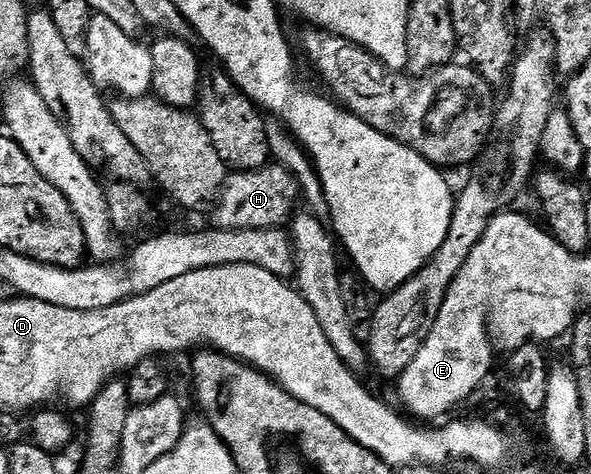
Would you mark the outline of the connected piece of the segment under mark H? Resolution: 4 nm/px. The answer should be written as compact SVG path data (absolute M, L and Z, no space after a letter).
M268 164L253 172L228 173L227 182L223 185L223 193L219 195L218 202L213 207L215 214L214 225L220 230L242 230L254 227L278 227L287 213L292 213L291 205L299 198L299 182L283 166Z

